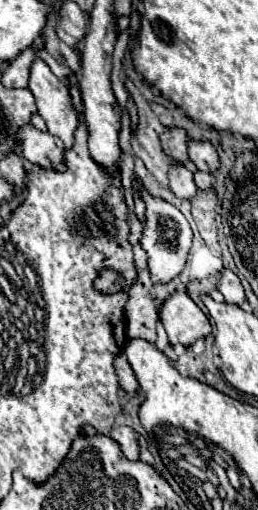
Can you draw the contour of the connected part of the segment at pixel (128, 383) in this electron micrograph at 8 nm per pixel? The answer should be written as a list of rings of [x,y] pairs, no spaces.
[[[119,353],[119,355],[117,355],[117,359],[115,359],[115,369],[117,369],[117,375],[119,375],[119,385],[121,385],[121,389],[127,391],[127,393],[135,393],[135,391],[139,389],[139,385],[137,385],[137,377],[135,377],[135,373],[133,373],[133,369],[131,369],[125,353]]]

